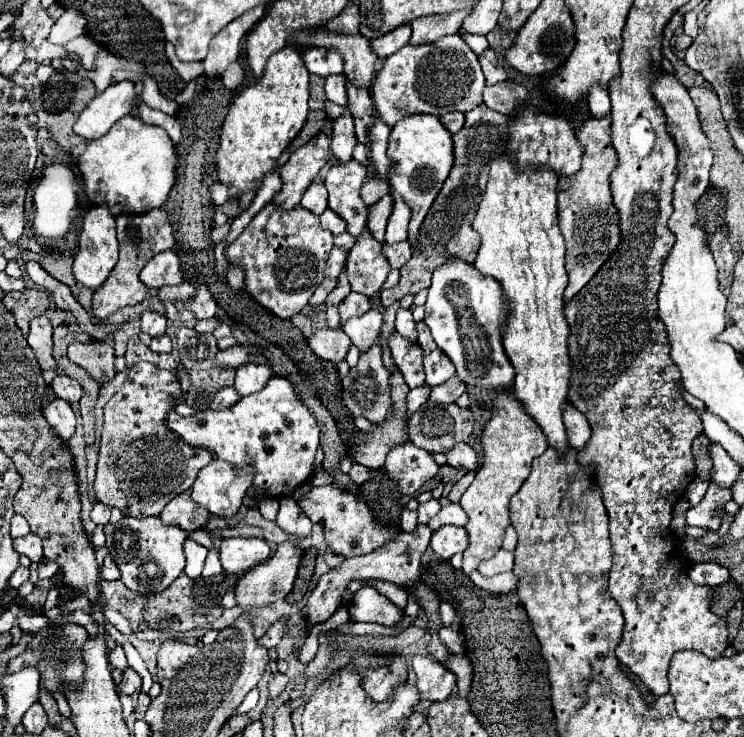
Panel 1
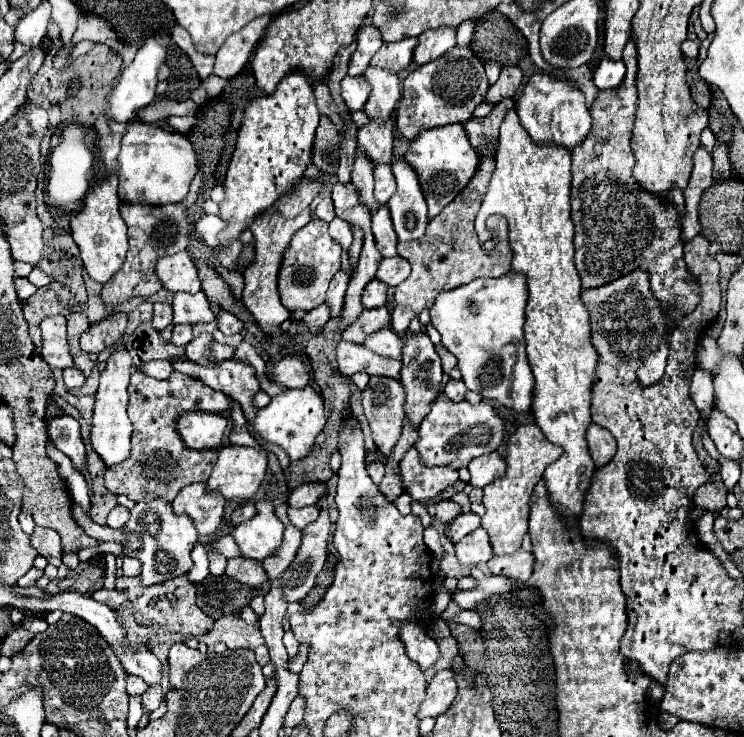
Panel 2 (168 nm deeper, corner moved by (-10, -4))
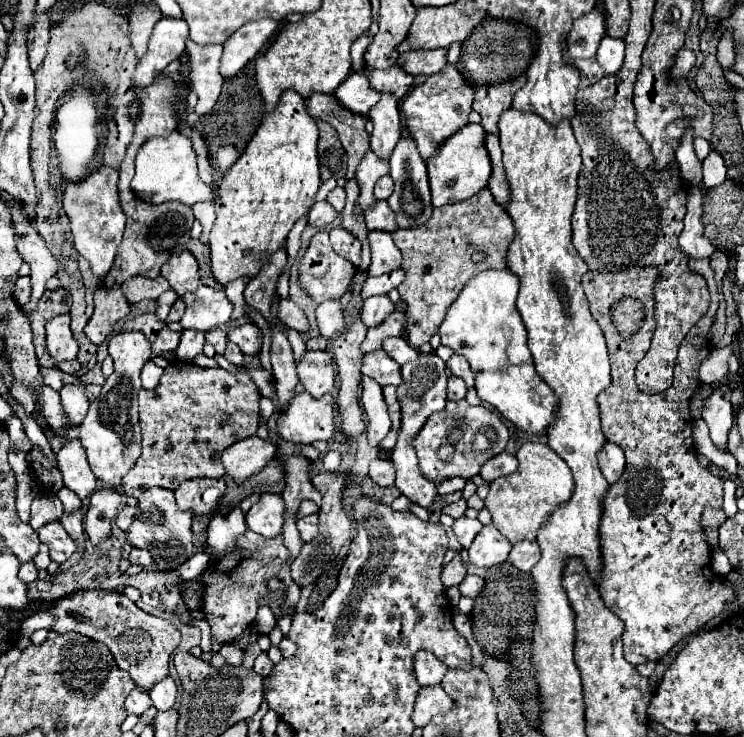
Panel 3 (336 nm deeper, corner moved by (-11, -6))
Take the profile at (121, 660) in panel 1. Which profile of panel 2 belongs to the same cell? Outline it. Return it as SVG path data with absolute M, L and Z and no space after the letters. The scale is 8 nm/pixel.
M127 676L127 692L133 696L133 694L137 694L137 696L141 696L143 692L147 690L147 684L143 682L143 680L139 680L139 676Z

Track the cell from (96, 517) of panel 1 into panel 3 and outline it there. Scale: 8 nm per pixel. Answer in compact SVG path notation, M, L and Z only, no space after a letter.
M128 504L118 512L118 516L116 516L116 524L118 524L120 530L128 530L128 526L132 524L134 512L136 512L136 510L134 510L132 506L128 506Z

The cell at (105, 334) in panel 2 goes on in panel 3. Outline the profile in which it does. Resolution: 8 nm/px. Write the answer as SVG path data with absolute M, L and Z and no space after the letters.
M102 280L98 282L98 288L94 292L94 302L96 302L94 314L88 320L88 326L84 332L94 344L100 344L108 338L114 324L126 318L126 314L130 312L130 304L122 294L120 286L106 288Z

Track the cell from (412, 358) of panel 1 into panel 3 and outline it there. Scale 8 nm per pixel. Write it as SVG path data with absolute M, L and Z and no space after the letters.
M384 350L370 352L362 358L362 374L376 380L380 386L400 386L402 382L398 364Z

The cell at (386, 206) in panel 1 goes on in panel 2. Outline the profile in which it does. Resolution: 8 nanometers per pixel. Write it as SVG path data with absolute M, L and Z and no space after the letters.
M381 206L379 212L373 214L373 236L377 242L377 248L383 256L395 256L397 254L397 236L391 224L391 214L387 206Z

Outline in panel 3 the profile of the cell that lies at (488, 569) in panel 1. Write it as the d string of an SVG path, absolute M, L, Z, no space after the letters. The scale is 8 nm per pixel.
M518 542L518 544L514 544L514 548L508 556L508 562L524 572L530 572L530 568L538 560L540 560L540 546L536 546L536 542Z

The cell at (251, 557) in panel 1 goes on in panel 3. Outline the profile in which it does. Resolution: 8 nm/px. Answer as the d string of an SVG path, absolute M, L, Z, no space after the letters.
M264 492L258 502L252 504L252 508L246 512L246 526L264 536L274 538L280 534L284 524L284 498L278 494Z

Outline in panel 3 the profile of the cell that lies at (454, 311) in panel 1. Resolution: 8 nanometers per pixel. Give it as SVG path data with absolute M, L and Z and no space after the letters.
M486 270L472 276L472 280L468 280L468 284L448 308L438 334L444 346L450 346L456 354L466 356L476 376L476 392L484 402L492 404L518 430L528 434L542 434L558 416L558 396L534 370L532 354L528 350L528 332L524 330L524 322L516 308L518 286L518 276L510 270Z

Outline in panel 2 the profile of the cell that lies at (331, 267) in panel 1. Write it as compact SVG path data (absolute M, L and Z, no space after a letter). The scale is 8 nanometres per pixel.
M339 270L327 290L327 304L331 306L331 314L333 316L341 316L341 308L343 308L343 300L345 300L345 292L347 292L347 284L349 284L351 276L345 270Z

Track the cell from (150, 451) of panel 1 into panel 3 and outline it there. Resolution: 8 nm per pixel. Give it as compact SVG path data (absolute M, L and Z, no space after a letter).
M172 362L154 390L140 390L138 394L142 456L124 476L122 490L138 498L154 486L174 490L182 480L224 476L220 454L236 440L256 434L260 398L246 372L234 374L222 368L200 368L192 362Z

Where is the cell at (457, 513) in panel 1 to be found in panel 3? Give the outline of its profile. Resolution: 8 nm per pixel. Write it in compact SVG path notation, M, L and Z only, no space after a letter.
M462 516L462 518L454 520L452 530L454 530L454 534L456 534L458 544L460 544L464 550L468 550L470 544L472 544L472 540L476 538L476 534L482 530L482 524L480 524L478 520L472 520L472 518L468 518L468 516Z

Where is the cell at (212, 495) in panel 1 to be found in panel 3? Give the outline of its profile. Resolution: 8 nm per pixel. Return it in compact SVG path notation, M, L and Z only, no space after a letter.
M250 436L228 446L222 454L222 464L226 474L240 484L252 474L260 472L272 458L276 458L276 450L276 444L258 436Z

